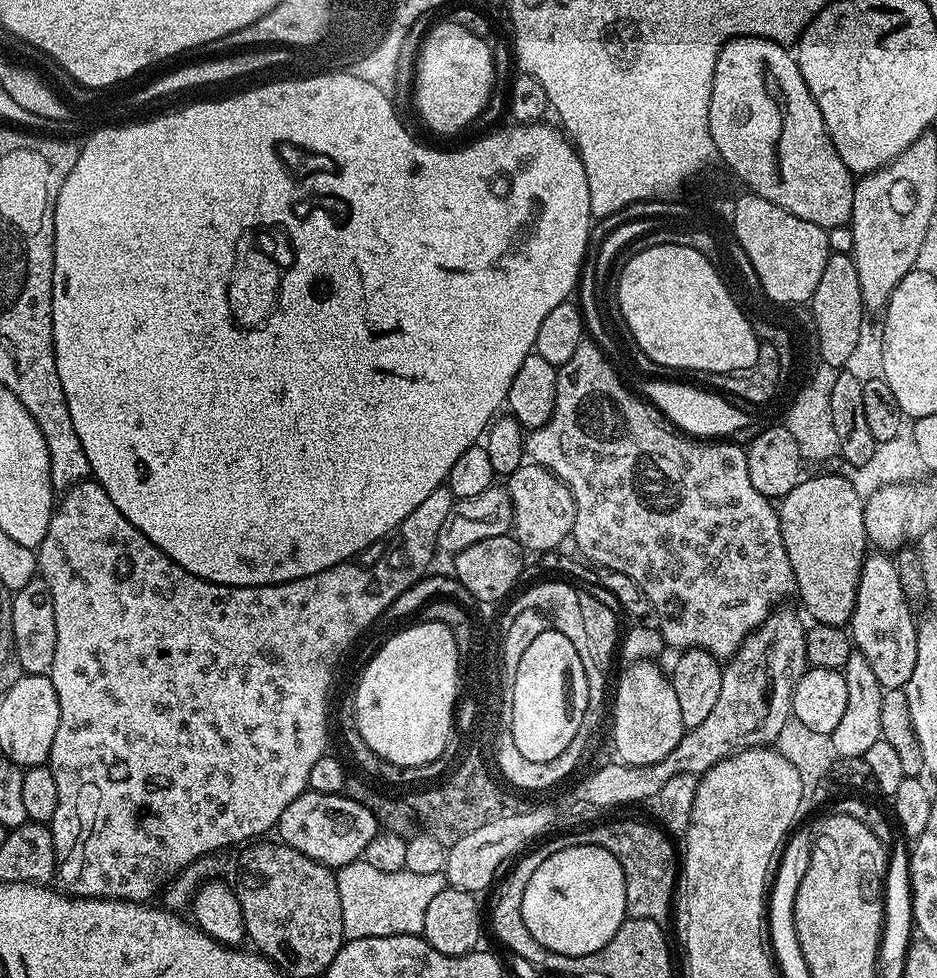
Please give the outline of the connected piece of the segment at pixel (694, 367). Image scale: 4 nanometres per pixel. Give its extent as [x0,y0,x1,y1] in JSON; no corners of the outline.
[614,246,761,374]

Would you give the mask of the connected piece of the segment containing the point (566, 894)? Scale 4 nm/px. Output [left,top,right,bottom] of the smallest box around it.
[521,845,627,956]

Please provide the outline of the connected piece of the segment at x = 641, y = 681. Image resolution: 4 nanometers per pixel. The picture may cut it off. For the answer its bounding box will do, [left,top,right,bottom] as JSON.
[610,660,686,768]

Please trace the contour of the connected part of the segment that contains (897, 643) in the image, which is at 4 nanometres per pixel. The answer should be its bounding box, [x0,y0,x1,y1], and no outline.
[850,550,918,689]

